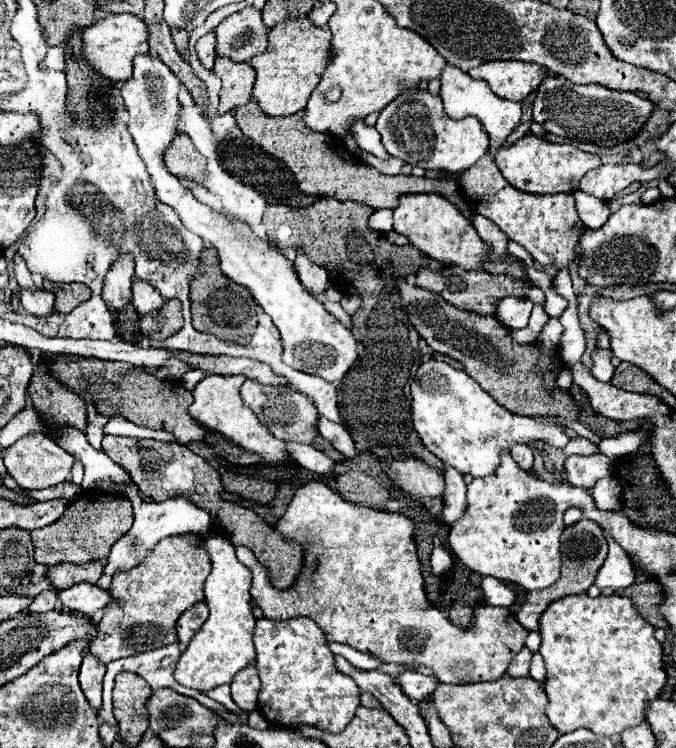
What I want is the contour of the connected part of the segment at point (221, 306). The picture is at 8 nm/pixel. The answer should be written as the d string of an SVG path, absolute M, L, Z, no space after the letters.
M204 248L200 256L200 268L190 282L190 300L192 300L192 316L196 330L214 334L224 342L238 342L238 344L250 342L258 324L258 306L246 288L228 280L228 276L220 272L214 248Z

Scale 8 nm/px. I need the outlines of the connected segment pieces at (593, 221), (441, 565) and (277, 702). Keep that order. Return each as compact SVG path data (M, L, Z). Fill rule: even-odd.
M580 190L574 192L574 200L576 200L576 208L578 208L578 216L582 220L582 224L586 228L600 228L608 216L610 216L610 210L608 210L608 202L606 200L600 200L600 198L594 198L594 196L588 196Z
M436 546L432 556L430 556L430 566L432 566L432 574L440 576L440 574L444 574L452 566L452 558L450 558L450 554L442 546Z
M260 618L254 630L254 648L258 678L262 682L258 710L268 722L284 728L312 724L326 732L340 732L352 720L360 706L360 688L336 668L326 636L312 618Z

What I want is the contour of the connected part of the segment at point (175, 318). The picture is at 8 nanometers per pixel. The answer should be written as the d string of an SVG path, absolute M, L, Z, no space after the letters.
M168 300L158 316L142 316L140 318L140 330L146 338L164 340L174 336L184 326L182 318L182 304L180 300Z

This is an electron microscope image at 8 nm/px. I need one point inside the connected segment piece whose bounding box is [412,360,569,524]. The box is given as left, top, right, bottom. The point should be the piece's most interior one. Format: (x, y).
(459, 423)

